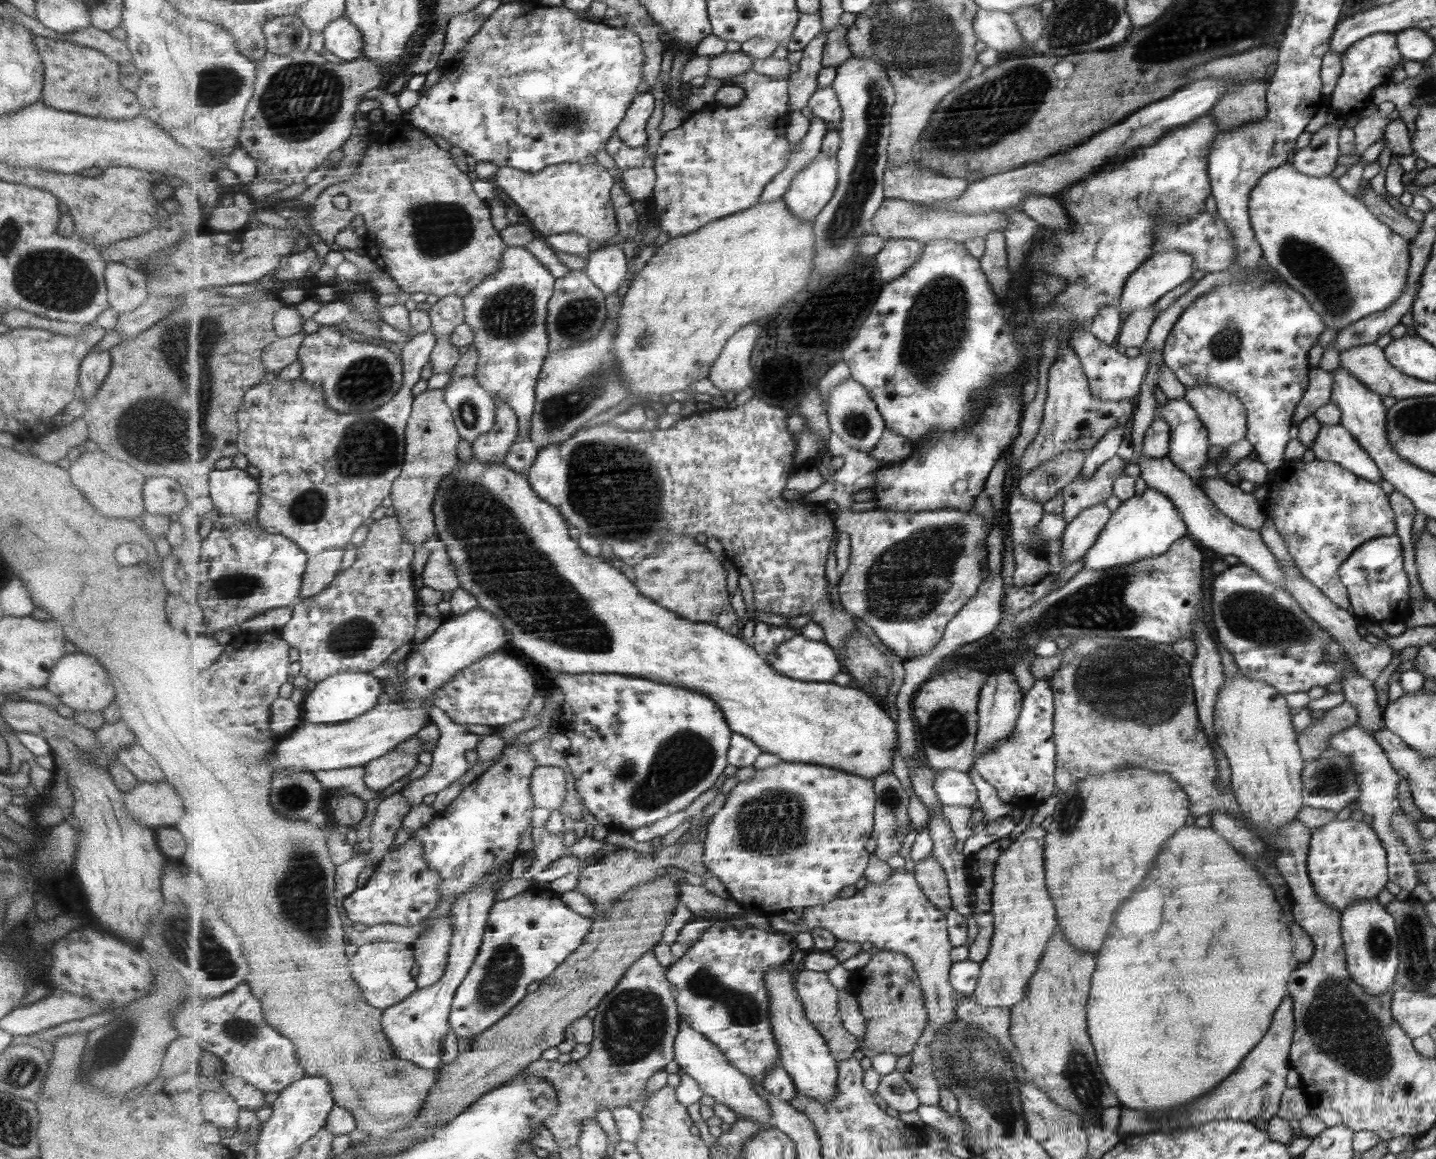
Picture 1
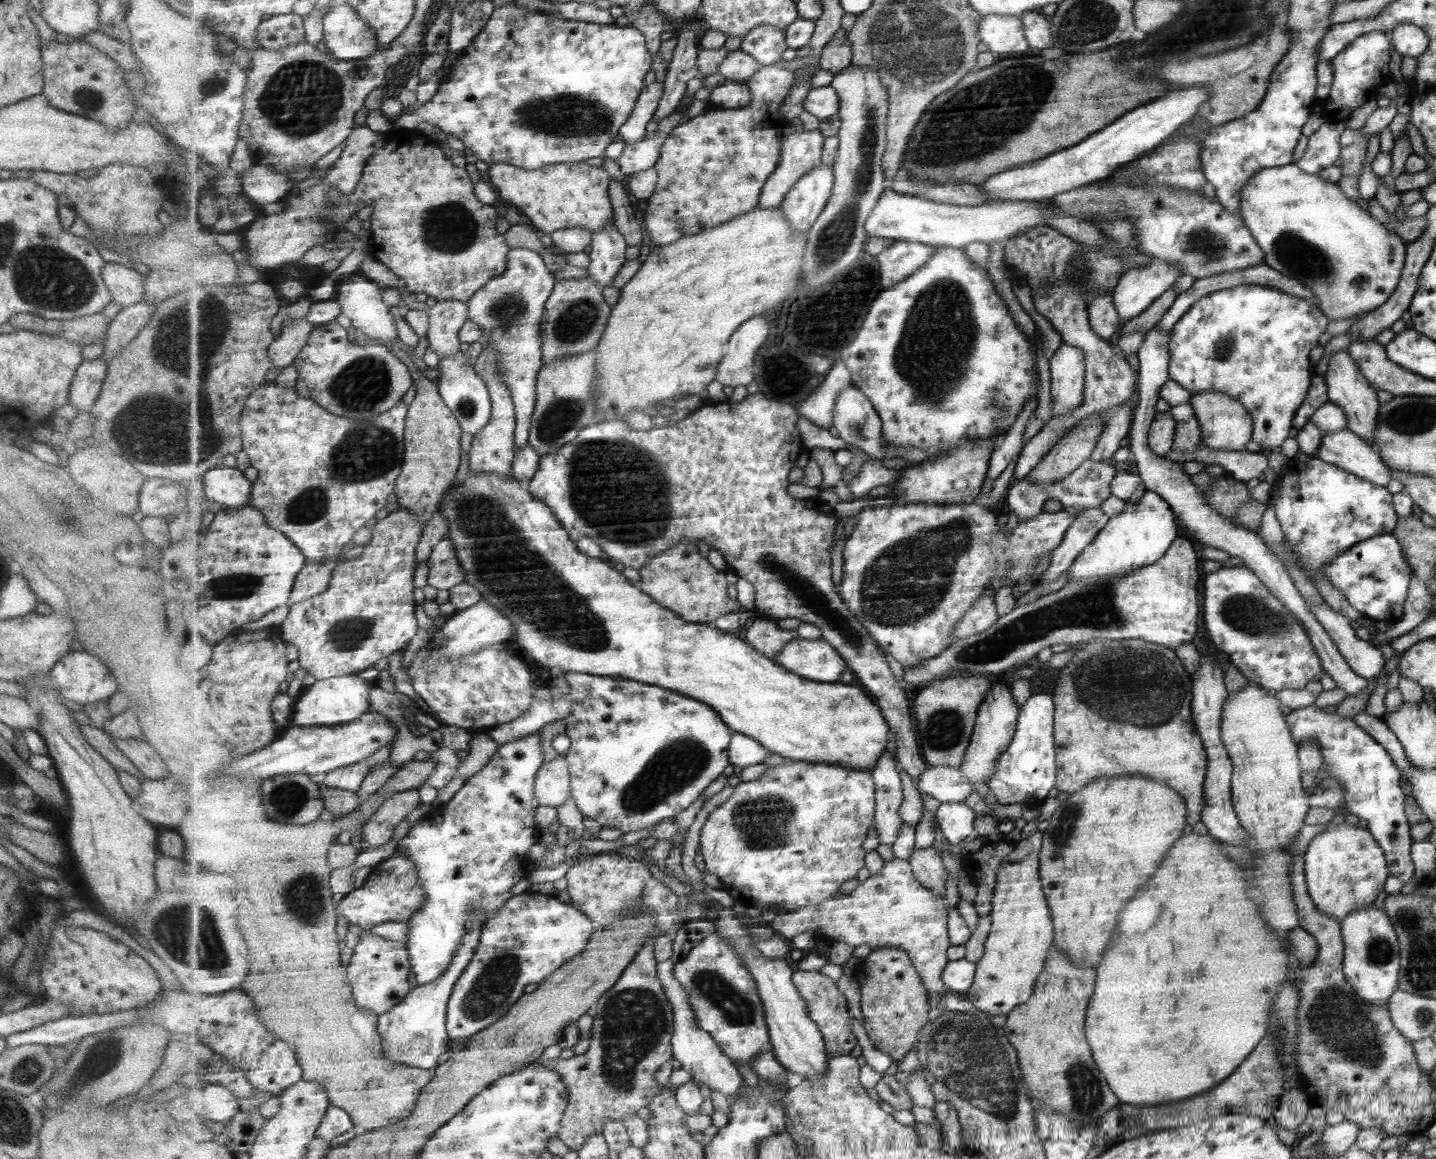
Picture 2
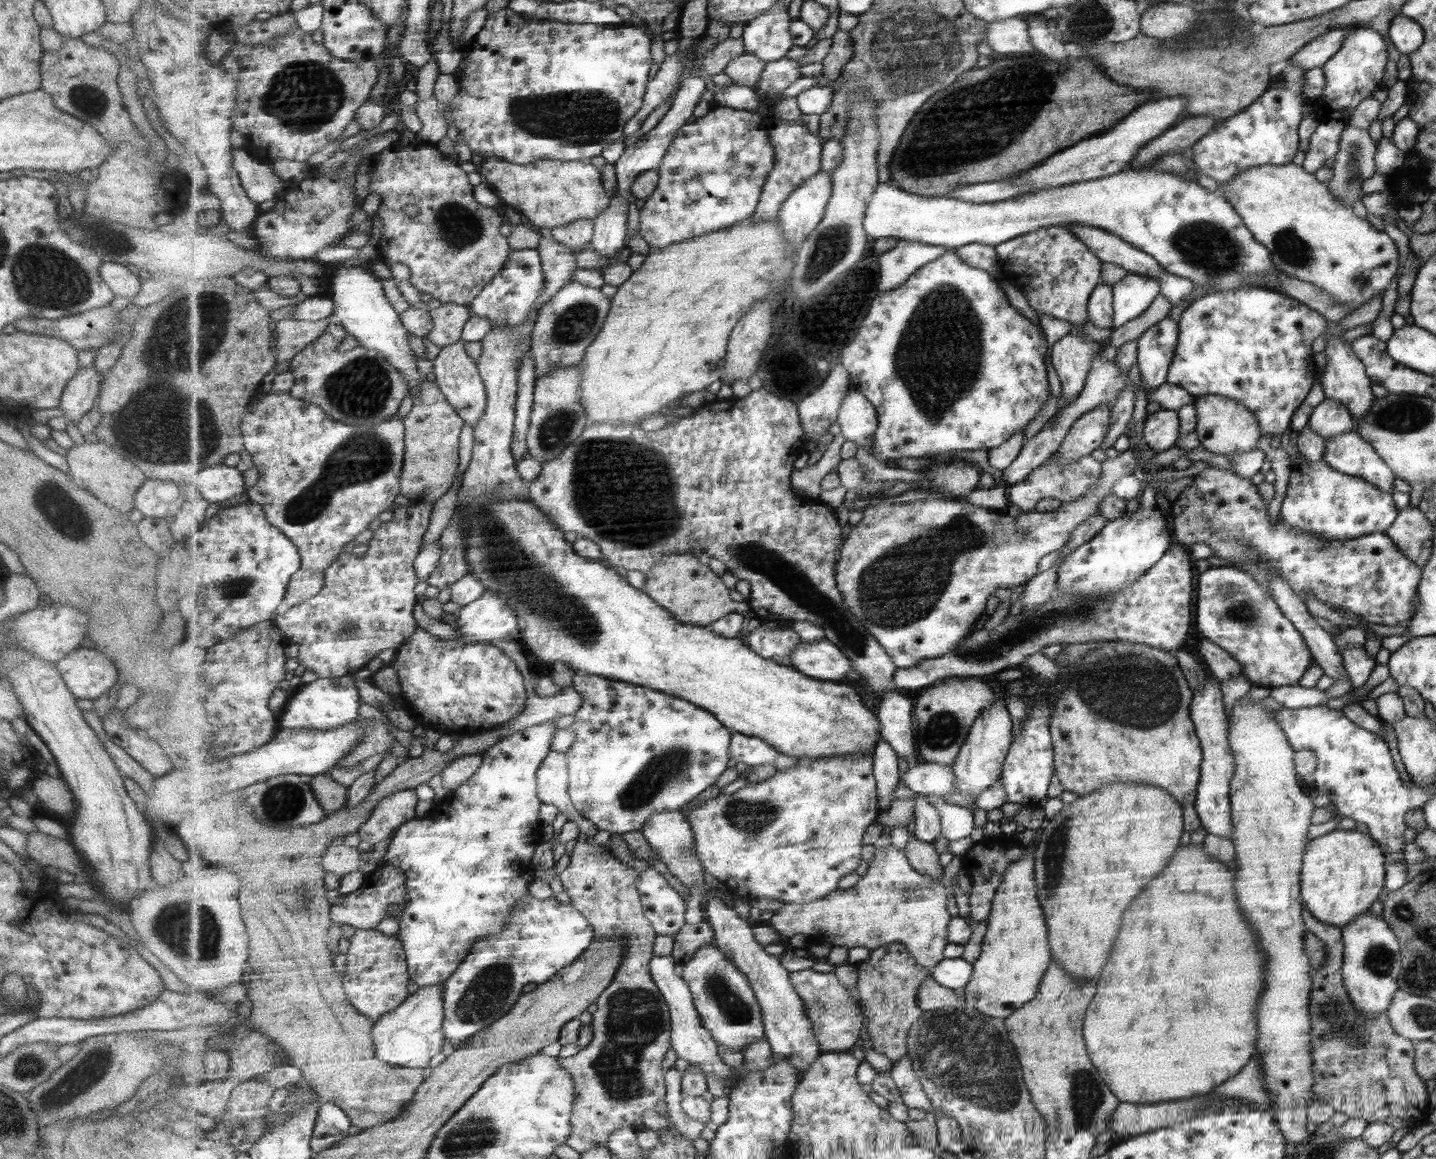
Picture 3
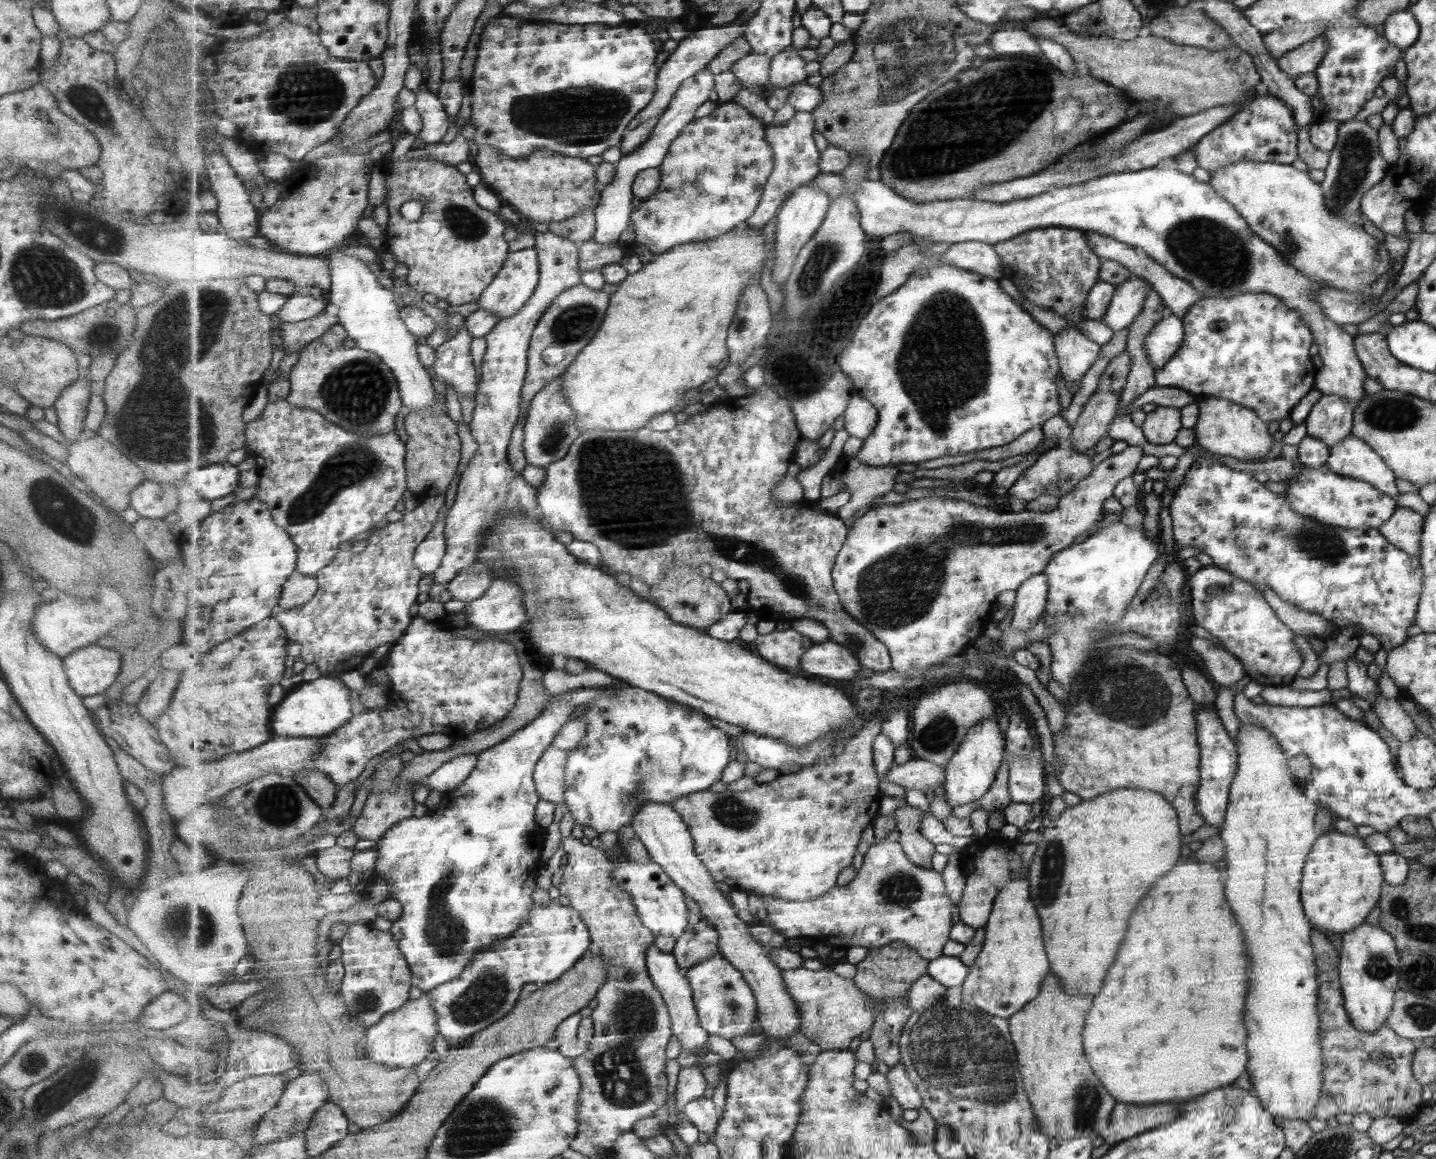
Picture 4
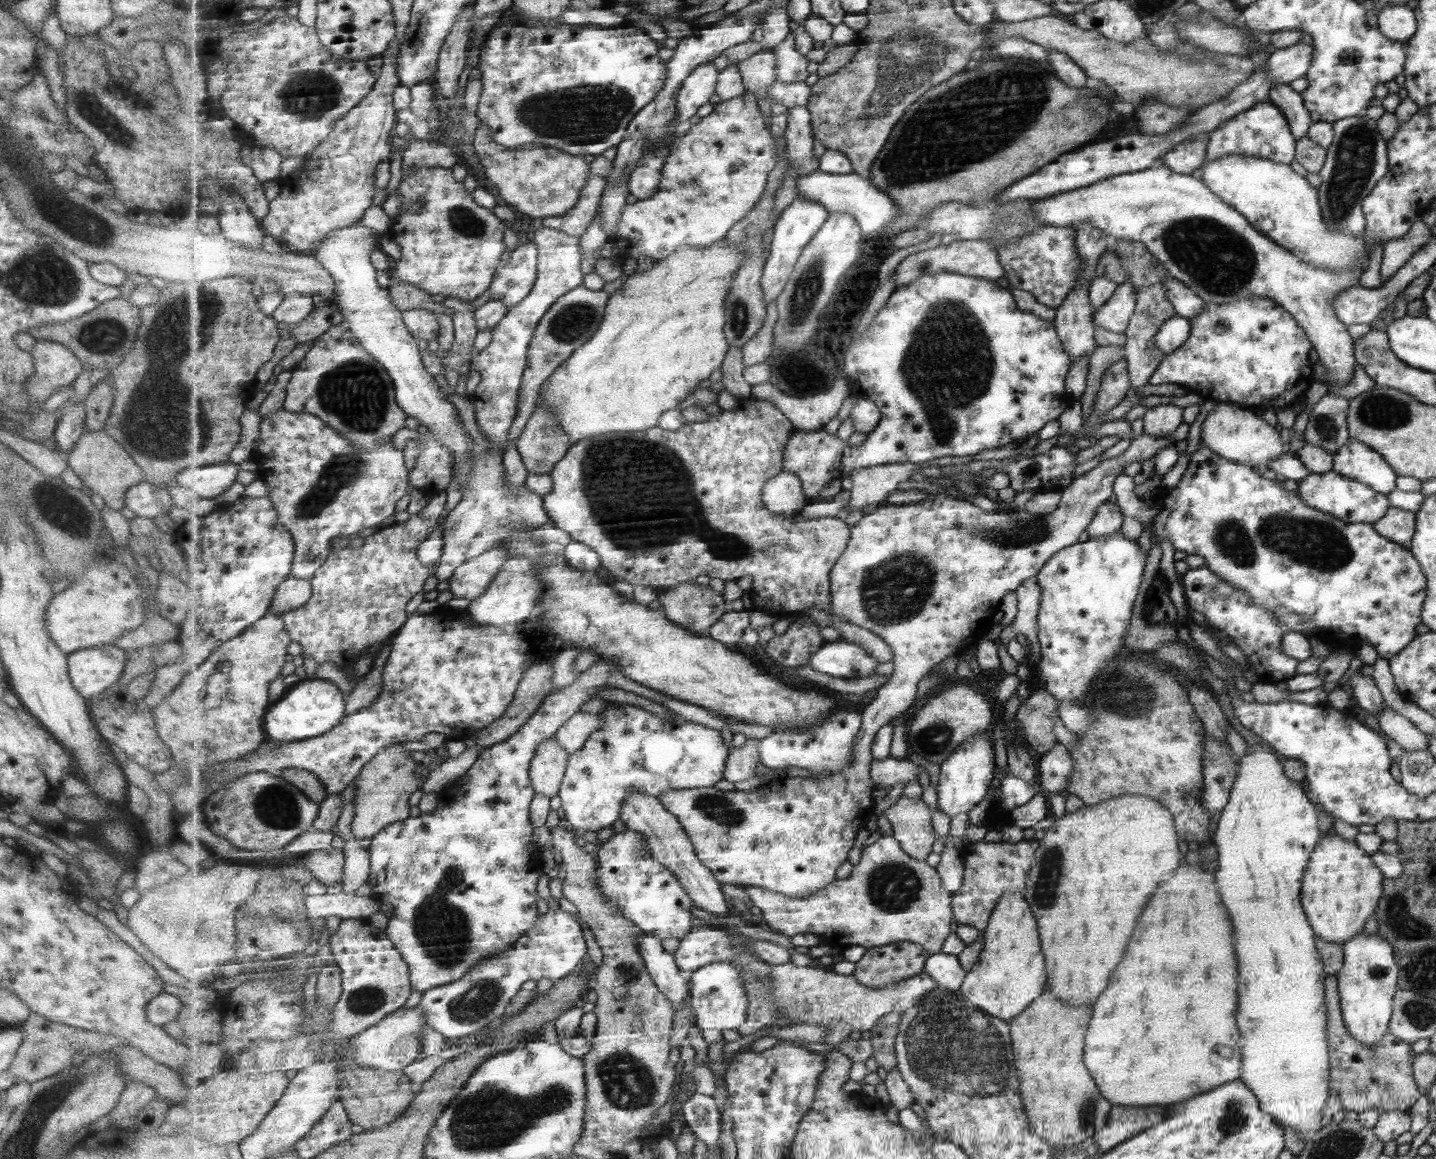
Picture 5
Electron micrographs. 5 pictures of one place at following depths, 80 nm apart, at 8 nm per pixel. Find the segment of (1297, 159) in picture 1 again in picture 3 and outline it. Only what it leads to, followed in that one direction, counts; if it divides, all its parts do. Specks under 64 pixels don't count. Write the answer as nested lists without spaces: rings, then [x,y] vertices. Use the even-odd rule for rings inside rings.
[[[1338,120],[1319,122],[1311,133],[1308,151],[1300,165],[1305,172],[1314,173],[1324,163],[1323,160],[1335,154],[1344,125],[1344,121]]]

